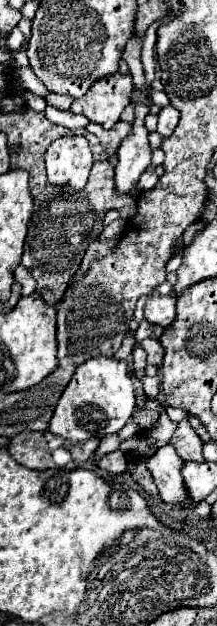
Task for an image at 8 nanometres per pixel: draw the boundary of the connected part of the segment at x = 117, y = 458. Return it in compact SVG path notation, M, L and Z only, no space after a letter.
M116 450L116 452L110 452L104 458L100 458L98 466L102 470L110 472L110 474L122 474L126 470L126 466L128 466L128 460L126 460L126 456L120 450Z

